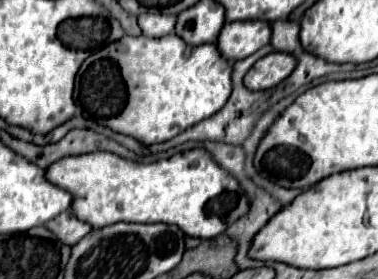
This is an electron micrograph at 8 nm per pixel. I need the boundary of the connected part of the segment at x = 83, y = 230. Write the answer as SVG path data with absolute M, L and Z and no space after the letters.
M65 211L65 213L57 215L55 219L51 219L51 221L47 223L47 227L49 227L63 243L67 243L67 245L79 243L79 239L83 239L83 235L91 233L91 229L93 229L89 223L77 219L71 211Z

